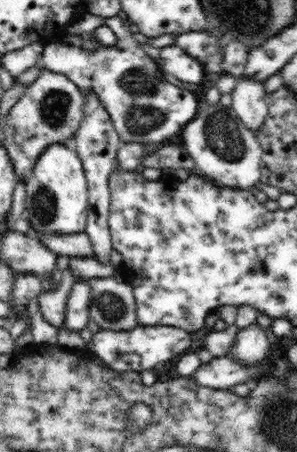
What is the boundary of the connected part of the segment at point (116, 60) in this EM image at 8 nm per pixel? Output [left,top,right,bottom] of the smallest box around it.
[41,16,198,144]

